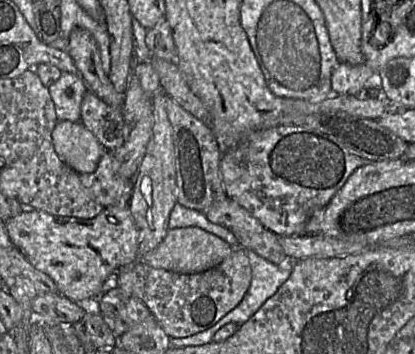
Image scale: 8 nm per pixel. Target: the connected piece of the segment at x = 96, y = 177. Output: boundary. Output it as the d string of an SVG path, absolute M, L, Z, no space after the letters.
M104 151L96 170L80 174L80 180L90 197L104 208L122 200L129 202L131 180L122 177L114 169L113 151Z

